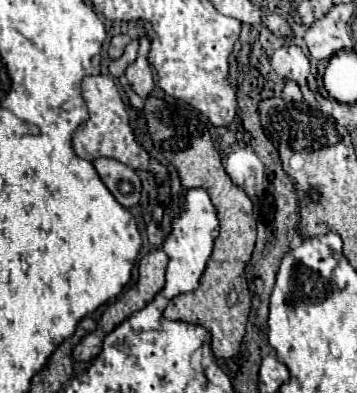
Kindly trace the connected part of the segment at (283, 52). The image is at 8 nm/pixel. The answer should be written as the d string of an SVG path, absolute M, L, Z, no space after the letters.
M282 46L272 56L272 68L278 76L294 80L300 84L300 90L304 94L305 103L314 108L319 107L318 96L306 86L306 78L310 74L310 64L304 52L298 46Z

